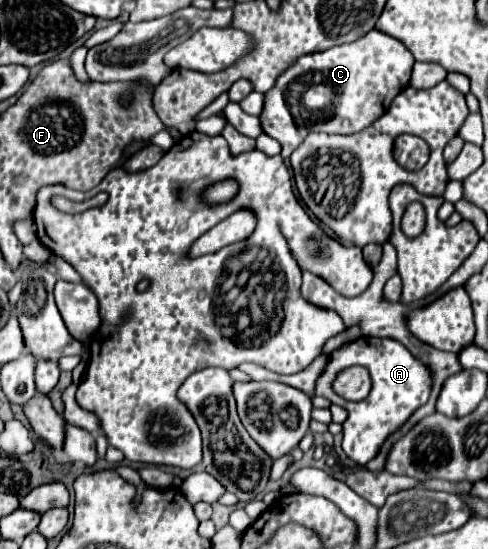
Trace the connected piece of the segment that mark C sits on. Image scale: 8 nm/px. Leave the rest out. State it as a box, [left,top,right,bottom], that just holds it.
[259,28,413,160]

